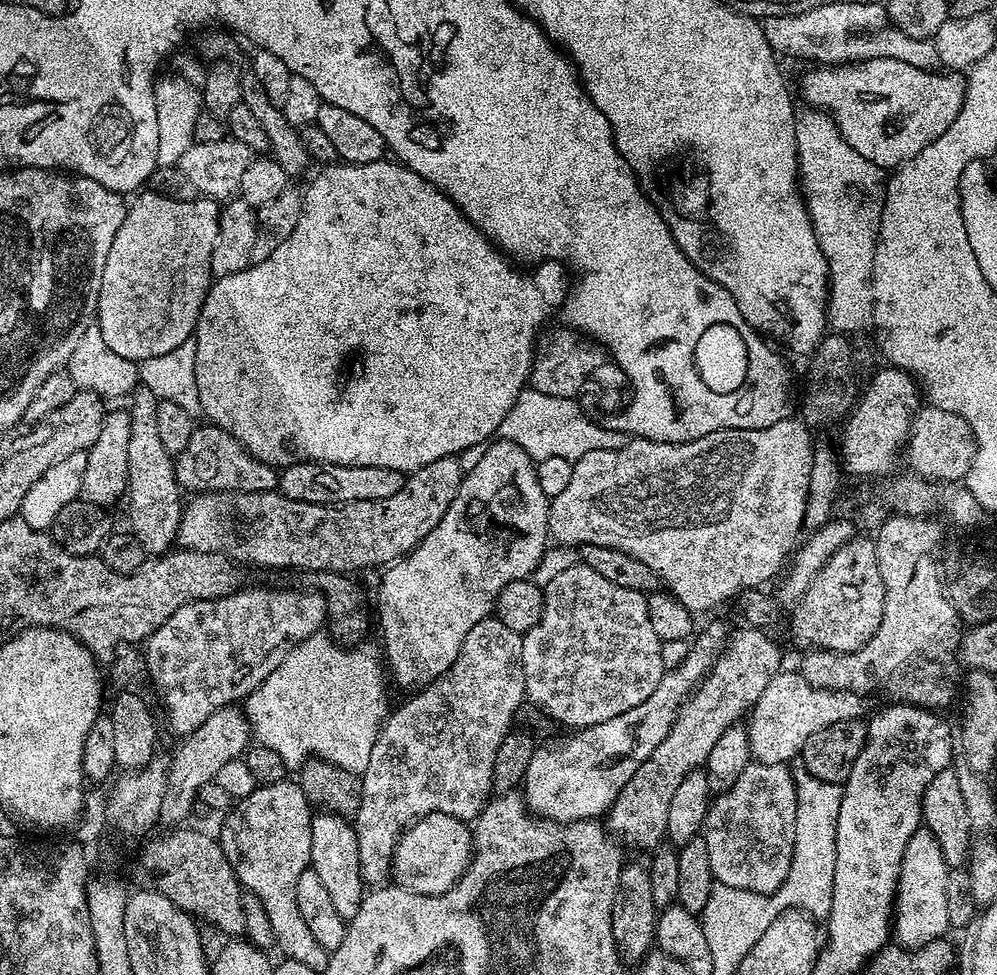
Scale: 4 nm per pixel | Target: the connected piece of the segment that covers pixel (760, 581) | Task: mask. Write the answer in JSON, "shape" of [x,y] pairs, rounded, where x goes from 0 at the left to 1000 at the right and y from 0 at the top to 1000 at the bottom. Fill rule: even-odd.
{"shape":[[[791,429],[784,433],[776,433],[776,437],[756,441],[740,441],[739,439],[720,441],[716,445],[708,445],[704,449],[687,455],[663,455],[656,451],[634,449],[624,461],[595,462],[575,475],[572,498],[568,498],[564,507],[553,510],[550,518],[550,544],[553,553],[557,557],[559,554],[562,558],[575,558],[575,560],[595,558],[624,564],[640,572],[640,576],[648,576],[648,581],[652,581],[652,585],[656,585],[667,600],[671,599],[669,602],[673,610],[682,616],[685,624],[695,630],[710,628],[713,624],[728,618],[729,615],[731,618],[746,603],[761,603],[769,600],[769,595],[782,582],[783,586],[788,575],[795,569],[804,550],[805,527],[810,513],[810,491],[813,486],[816,458],[816,450],[814,451],[810,442],[812,442],[811,436],[805,430]]]}

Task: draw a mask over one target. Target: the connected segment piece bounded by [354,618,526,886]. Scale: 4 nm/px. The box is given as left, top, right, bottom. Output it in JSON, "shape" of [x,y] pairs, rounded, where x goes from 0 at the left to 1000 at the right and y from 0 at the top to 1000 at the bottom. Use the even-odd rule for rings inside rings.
{"shape":[[[499,634],[479,638],[479,642],[467,650],[467,658],[463,658],[463,667],[459,667],[459,675],[455,675],[451,687],[410,713],[413,715],[402,726],[392,727],[375,761],[375,769],[371,769],[371,783],[363,793],[363,823],[355,838],[359,884],[366,908],[381,909],[390,902],[397,863],[414,841],[432,833],[459,837],[466,843],[476,842],[480,837],[494,811],[493,795],[499,765],[504,765],[504,757],[515,750],[514,737],[522,721],[528,718],[525,657],[523,649],[512,646],[512,642]]]}

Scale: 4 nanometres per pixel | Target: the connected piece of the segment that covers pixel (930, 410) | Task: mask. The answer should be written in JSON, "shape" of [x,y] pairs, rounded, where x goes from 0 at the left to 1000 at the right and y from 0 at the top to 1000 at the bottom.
{"shape":[[[927,416],[915,429],[909,452],[909,468],[920,489],[935,494],[963,494],[968,491],[979,469],[979,450],[969,432],[953,421]]]}

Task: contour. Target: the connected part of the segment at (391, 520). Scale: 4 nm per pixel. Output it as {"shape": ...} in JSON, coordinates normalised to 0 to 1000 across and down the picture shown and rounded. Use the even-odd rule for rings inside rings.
{"shape":[[[448,468],[439,470],[439,474],[431,474],[431,478],[423,478],[418,484],[412,485],[406,491],[403,503],[398,503],[391,511],[375,511],[375,515],[347,515],[346,517],[316,517],[315,515],[299,515],[295,511],[287,511],[280,503],[275,505],[243,505],[236,510],[233,521],[237,524],[238,535],[229,522],[230,510],[225,507],[197,507],[192,510],[193,514],[185,517],[185,526],[181,532],[181,549],[179,558],[182,563],[194,566],[224,566],[226,570],[232,570],[234,574],[242,579],[258,578],[261,583],[302,583],[306,589],[315,587],[344,587],[346,589],[357,589],[360,583],[377,583],[388,581],[409,569],[417,562],[439,535],[443,535],[443,527],[451,523],[451,515],[455,515],[455,507],[459,507],[459,498],[465,493],[466,484],[461,480],[461,473],[458,469]]]}

